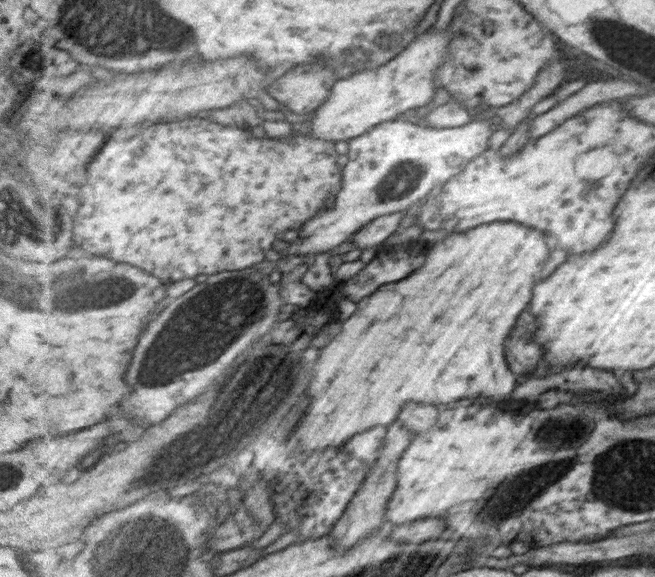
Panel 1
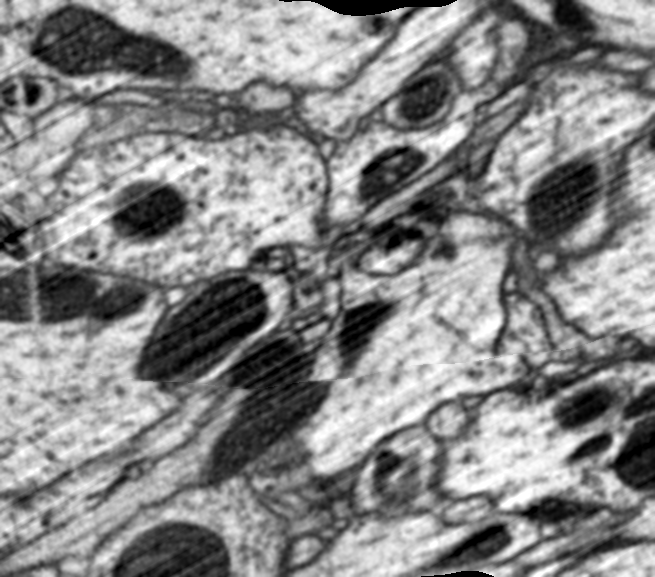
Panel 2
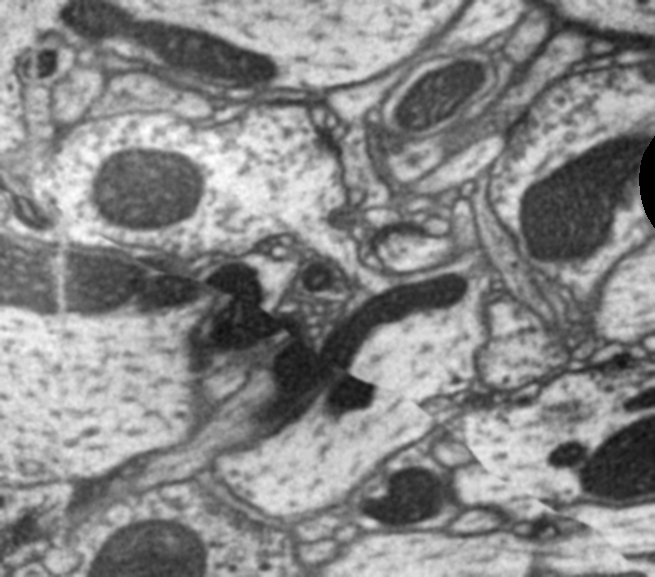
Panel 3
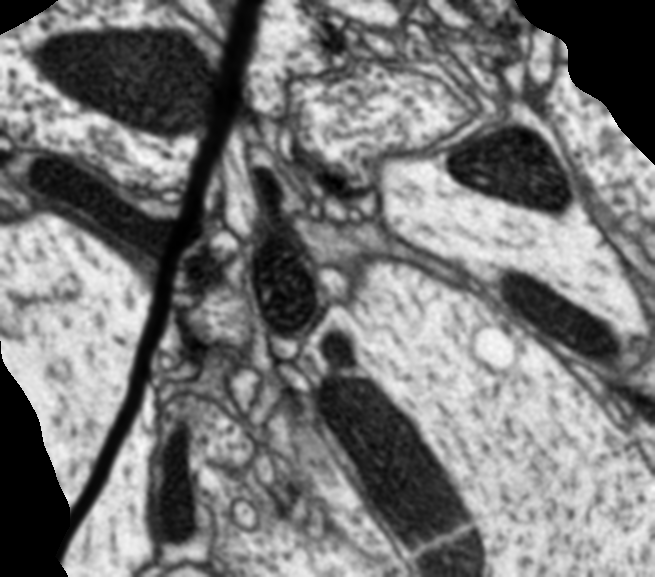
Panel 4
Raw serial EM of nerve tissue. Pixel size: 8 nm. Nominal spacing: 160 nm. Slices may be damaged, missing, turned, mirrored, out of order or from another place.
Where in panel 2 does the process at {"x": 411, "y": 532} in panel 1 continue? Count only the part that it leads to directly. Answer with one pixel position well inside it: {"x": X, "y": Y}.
{"x": 475, "y": 509}

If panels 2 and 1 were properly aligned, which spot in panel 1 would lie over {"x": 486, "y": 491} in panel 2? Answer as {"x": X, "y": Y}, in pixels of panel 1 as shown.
{"x": 457, "y": 503}

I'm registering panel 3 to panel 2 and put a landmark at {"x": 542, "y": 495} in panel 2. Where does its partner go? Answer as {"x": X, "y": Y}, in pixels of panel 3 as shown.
{"x": 527, "y": 519}

